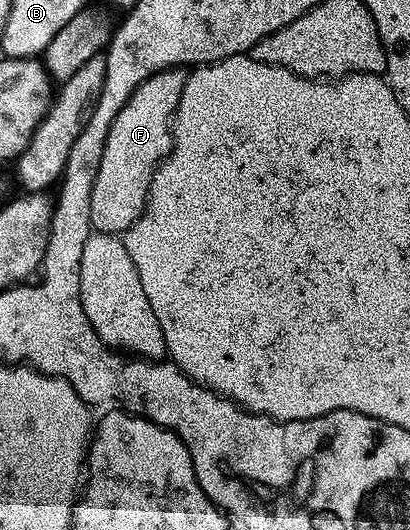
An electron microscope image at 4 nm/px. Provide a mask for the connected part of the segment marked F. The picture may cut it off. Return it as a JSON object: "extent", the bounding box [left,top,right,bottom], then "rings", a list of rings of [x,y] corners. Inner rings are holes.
{"extent":[90,67,188,235],"rings":[[[171,67],[146,78],[114,117],[90,197],[90,220],[95,232],[120,235],[143,214],[152,176],[174,146],[172,124],[188,73],[186,67]]]}

